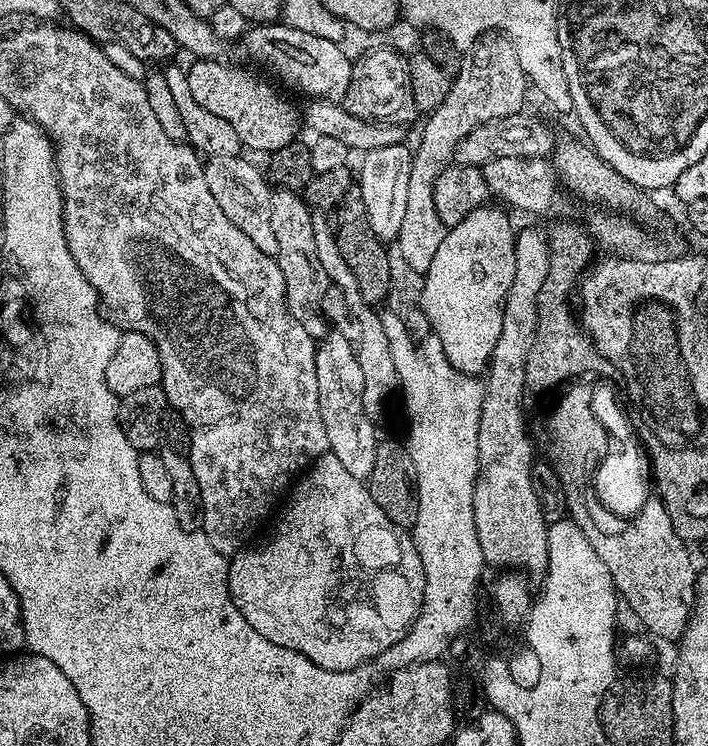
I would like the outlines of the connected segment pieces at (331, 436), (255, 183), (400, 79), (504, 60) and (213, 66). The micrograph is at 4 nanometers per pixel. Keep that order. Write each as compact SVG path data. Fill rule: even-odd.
M332 330L327 333L316 345L316 377L318 378L318 398L320 399L320 413L322 422L326 422L326 438L328 439L328 452L346 466L346 470L357 474L367 474L374 470L376 445L378 435L373 417L364 409L364 379L362 366L358 366L358 358L353 341L343 331Z
M243 155L207 157L203 161L206 186L210 186L214 202L222 206L222 214L226 214L226 218L234 222L234 226L238 226L238 230L242 230L242 234L246 234L246 238L250 238L250 242L262 250L262 254L275 256L278 242L274 239L274 230L270 226L270 198L273 189L265 173L261 169L259 172L250 161L244 159Z
M376 48L365 56L356 56L350 74L350 86L342 101L354 118L372 120L376 124L402 124L411 126L418 119L414 90L410 87L410 66L405 53L392 48Z
M485 34L476 41L470 50L472 61L461 63L458 74L452 77L450 94L446 102L427 113L424 129L420 132L420 141L414 144L410 183L406 190L406 215L402 221L402 230L398 242L402 246L402 258L411 269L420 273L430 270L438 246L442 246L445 226L438 218L438 209L434 206L434 186L438 174L453 163L456 147L478 126L494 122L498 118L518 116L525 111L524 95L530 92L528 77L524 75L518 62L514 46L503 34Z
M196 58L191 61L192 65L187 65L190 94L194 94L198 106L210 110L210 114L218 114L218 118L226 118L247 151L249 148L252 152L270 154L293 143L297 139L296 131L302 128L297 109L295 112L266 81L222 61L220 58Z

